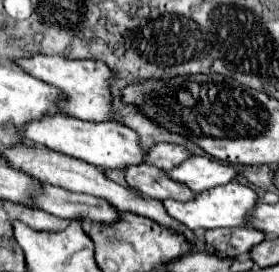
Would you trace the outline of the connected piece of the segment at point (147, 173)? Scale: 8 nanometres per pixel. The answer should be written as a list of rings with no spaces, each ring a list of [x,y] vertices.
[[[131,165],[125,169],[127,185],[143,193],[151,199],[175,199],[175,201],[189,201],[193,199],[193,191],[187,185],[181,185],[177,181],[171,181],[165,171],[153,167],[153,165]]]

